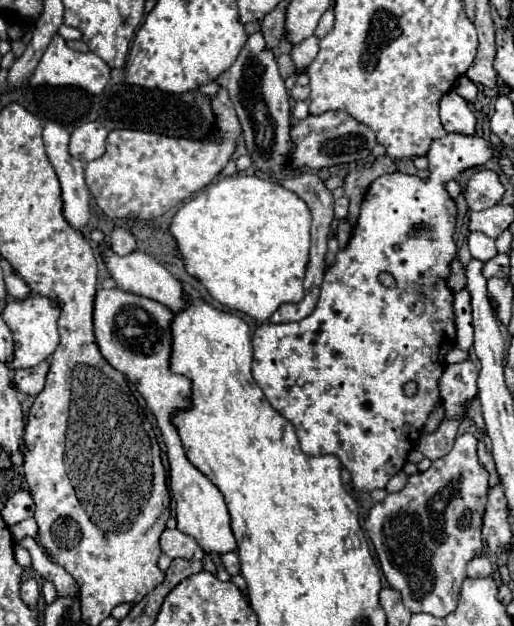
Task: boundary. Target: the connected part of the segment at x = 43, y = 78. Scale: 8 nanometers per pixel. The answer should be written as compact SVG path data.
M54 36L52 43L49 44L40 60L40 64L36 66L32 78L30 78L30 84L36 86L36 84L50 84L50 86L80 86L82 90L90 92L90 94L100 94L104 90L104 86L108 84L110 80L110 68L108 64L98 58L96 54L92 52L86 52L86 54L80 54L76 50L70 50L64 42L64 38L60 36Z

